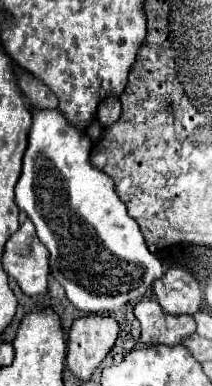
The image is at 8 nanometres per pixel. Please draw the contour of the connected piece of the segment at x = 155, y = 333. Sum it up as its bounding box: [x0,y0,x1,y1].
[134,299,196,345]

